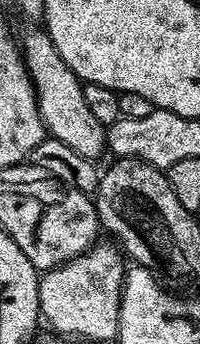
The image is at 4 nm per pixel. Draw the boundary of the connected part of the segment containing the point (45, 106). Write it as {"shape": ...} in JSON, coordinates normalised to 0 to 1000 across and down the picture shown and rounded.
{"shape":[[[190,78],[100,108],[100,151],[110,174],[130,180],[130,203],[150,209],[150,233],[170,238],[170,273],[190,282],[190,320],[235,390],[360,427],[380,451],[420,451],[420,462],[485,471],[490,453],[535,442],[535,366],[510,363],[440,317],[440,302],[420,294],[415,238],[390,233],[340,183],[300,172],[225,81]]]}

